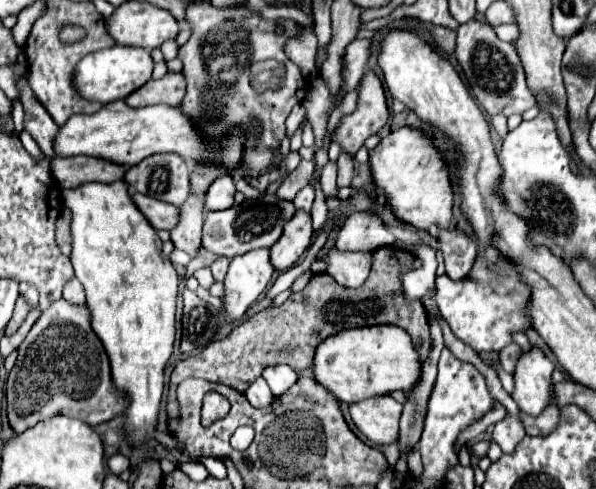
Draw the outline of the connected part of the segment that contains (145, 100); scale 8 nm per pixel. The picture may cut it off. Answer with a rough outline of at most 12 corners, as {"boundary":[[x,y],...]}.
{"boundary":[[167,72],[125,98],[131,108],[179,106],[185,96],[183,74]]}

